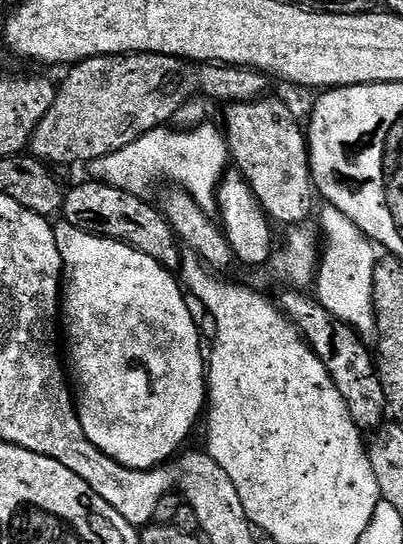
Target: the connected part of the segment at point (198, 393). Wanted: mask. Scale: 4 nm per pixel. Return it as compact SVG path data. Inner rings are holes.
M64 221L53 232L63 276L59 307L69 338L67 379L75 392L79 425L95 449L128 471L168 464L186 446L185 438L207 407L207 359L203 351L201 355L201 335L185 304L186 292L174 272L120 239L92 235Z

